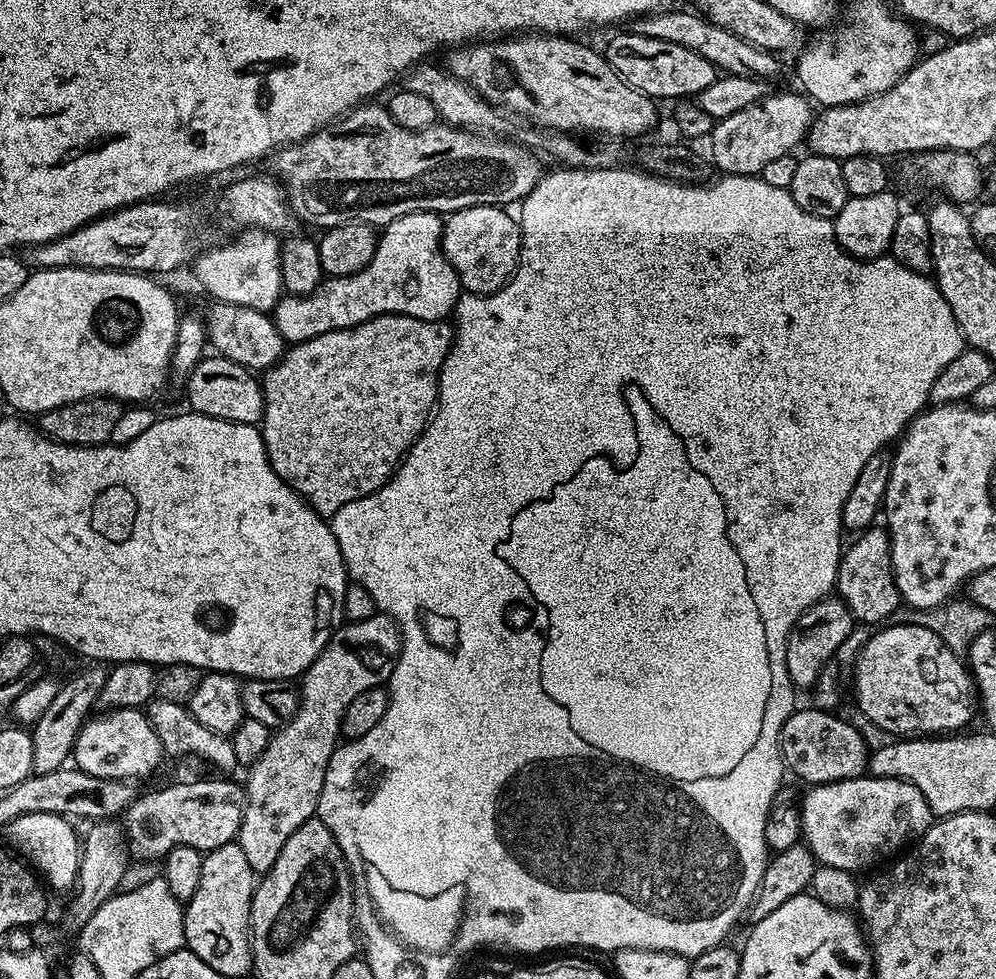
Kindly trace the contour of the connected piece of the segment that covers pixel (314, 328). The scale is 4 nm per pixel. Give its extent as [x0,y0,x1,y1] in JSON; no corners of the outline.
[274,212,462,345]

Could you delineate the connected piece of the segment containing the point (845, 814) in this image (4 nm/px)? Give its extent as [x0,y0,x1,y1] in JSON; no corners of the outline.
[799,774,934,874]

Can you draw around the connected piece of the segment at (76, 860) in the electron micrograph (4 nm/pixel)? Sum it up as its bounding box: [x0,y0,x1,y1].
[2,814,82,889]

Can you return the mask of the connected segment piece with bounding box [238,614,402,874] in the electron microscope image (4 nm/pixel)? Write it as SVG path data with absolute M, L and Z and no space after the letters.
M375 614L365 621L348 622L337 628L332 641L304 671L298 684L300 705L294 718L290 718L290 722L273 731L266 750L262 750L262 758L258 758L247 769L248 784L243 785L244 813L238 843L242 854L246 854L246 862L250 862L250 866L258 874L270 871L274 862L278 862L278 854L282 854L282 846L286 846L290 834L294 834L298 826L317 815L316 807L322 794L322 782L326 778L326 766L338 747L340 723L344 721L346 710L350 702L354 702L354 698L362 694L362 690L387 685L396 659L400 656L401 639L400 630L394 621L383 614Z

